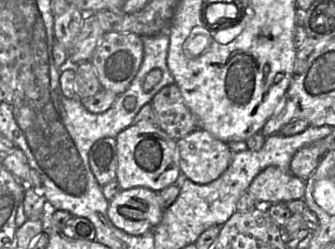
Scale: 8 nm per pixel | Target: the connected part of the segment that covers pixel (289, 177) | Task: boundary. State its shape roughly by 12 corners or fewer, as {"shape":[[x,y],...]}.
{"shape":[[268,166],[247,192],[260,204],[303,199],[305,181]]}

